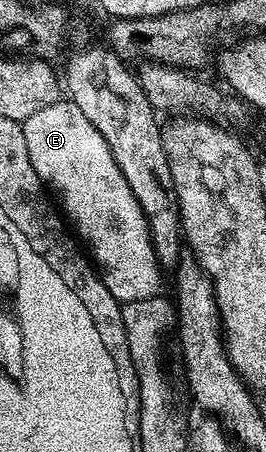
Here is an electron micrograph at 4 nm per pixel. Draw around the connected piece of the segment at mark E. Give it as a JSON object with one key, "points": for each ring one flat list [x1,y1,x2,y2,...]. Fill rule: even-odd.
{"points":[[56,99,22,121,25,150,29,152,35,176,55,191,66,223,71,223,83,239,82,247,89,253,115,302,122,306,129,302,154,301,159,292,161,265,151,246,147,219,137,198,133,198,133,190,129,190,129,182,125,182,111,159,105,138,93,130,93,122,70,99,62,99]]}

